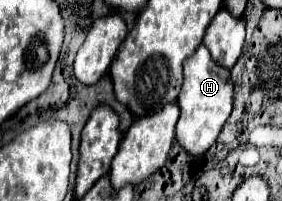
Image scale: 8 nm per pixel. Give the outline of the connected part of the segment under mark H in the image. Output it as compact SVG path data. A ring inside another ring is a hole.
M201 45L183 65L185 69L185 81L177 99L177 105L181 109L181 117L177 121L177 141L179 145L193 157L201 157L209 151L209 147L217 141L217 135L221 133L225 121L231 115L233 107L233 83L229 69L217 65L209 49Z

